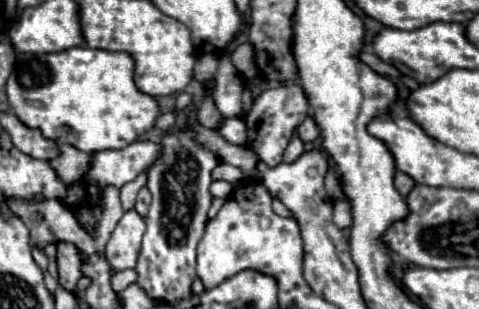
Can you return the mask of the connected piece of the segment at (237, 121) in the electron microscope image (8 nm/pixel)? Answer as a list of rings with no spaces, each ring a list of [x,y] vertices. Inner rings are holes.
[[[226,118],[224,124],[218,128],[220,134],[232,142],[232,144],[246,144],[248,134],[246,134],[246,124],[242,118]]]

